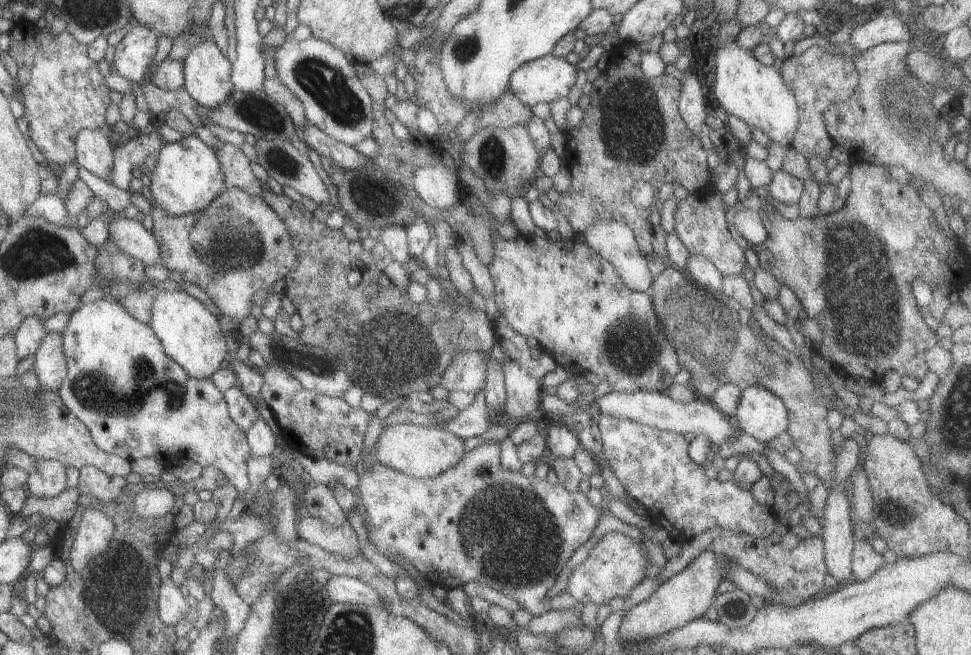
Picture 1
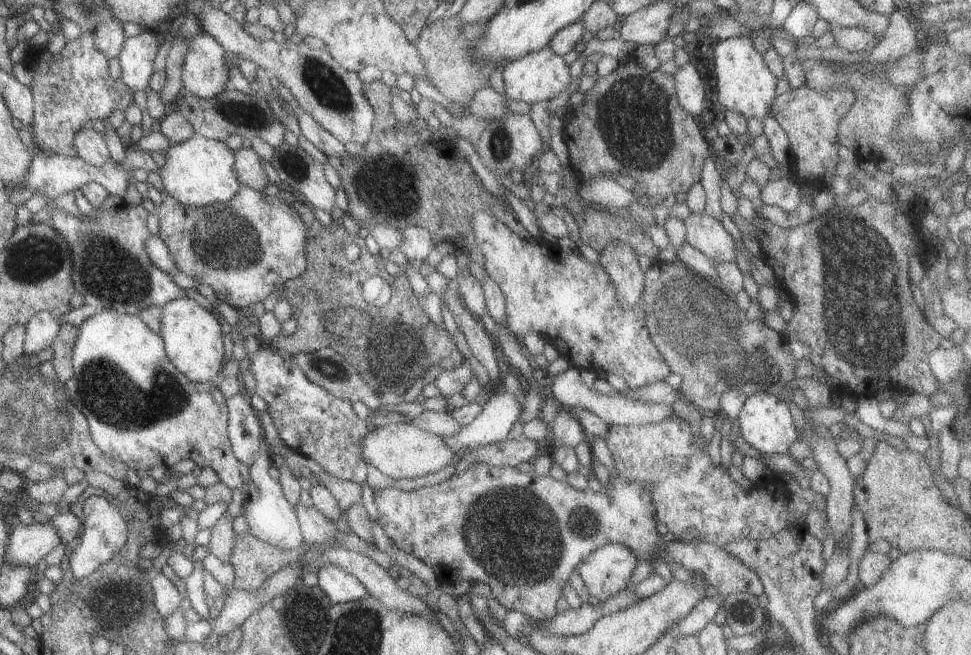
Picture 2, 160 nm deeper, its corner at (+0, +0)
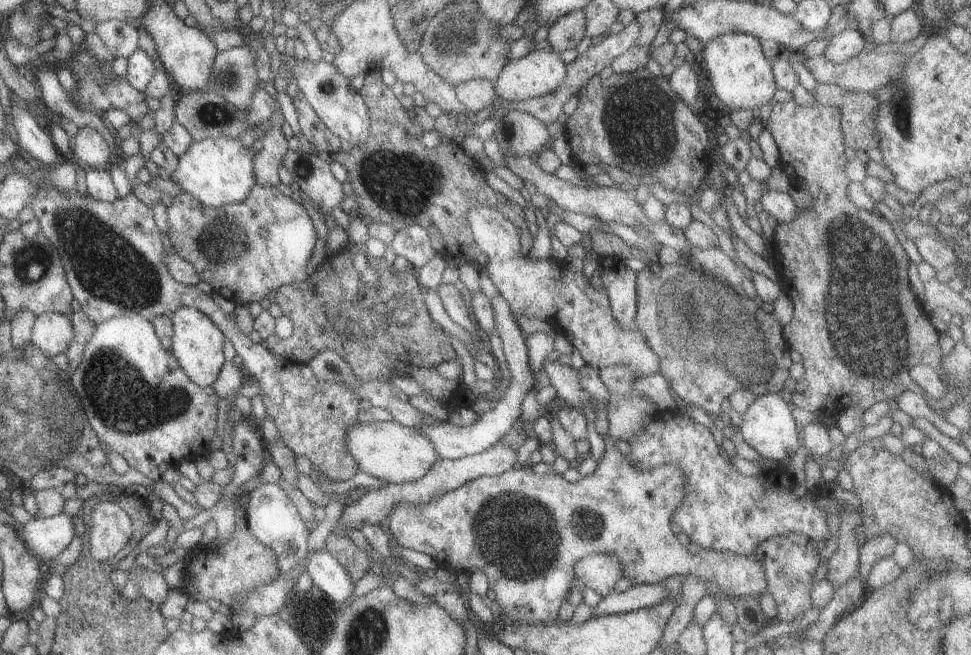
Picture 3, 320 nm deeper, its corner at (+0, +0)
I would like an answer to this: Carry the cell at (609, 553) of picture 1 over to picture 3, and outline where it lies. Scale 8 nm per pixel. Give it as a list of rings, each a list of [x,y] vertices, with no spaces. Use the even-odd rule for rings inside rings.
[[[595,553],[584,556],[573,565],[574,578],[602,597],[613,590],[622,576],[623,566],[615,555]]]

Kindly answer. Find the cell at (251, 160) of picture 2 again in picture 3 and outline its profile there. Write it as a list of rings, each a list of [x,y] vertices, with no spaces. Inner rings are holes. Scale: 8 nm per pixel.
[[[279,109],[269,118],[271,129],[260,137],[262,148],[254,152],[252,167],[254,179],[261,186],[277,186],[280,182],[277,178],[277,170],[281,168],[285,153],[287,152],[287,140],[281,132],[283,115]]]

